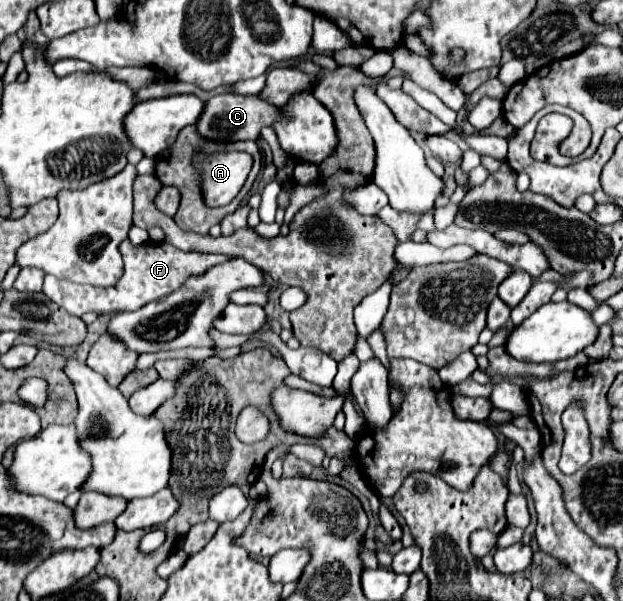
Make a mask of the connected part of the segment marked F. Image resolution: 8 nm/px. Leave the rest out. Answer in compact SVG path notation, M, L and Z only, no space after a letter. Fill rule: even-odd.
M125 239L119 246L124 262L123 277L113 287L91 287L91 285L77 285L71 281L57 279L53 275L45 275L43 293L55 301L59 307L63 307L67 313L81 317L83 313L95 311L97 315L117 313L117 311L135 311L147 305L149 301L155 301L163 295L169 295L171 291L179 289L189 277L205 273L205 269L211 269L213 265L219 265L221 261L229 261L229 255L211 255L211 253L197 253L197 251L181 251L169 243L145 243L145 245L131 245L129 239Z

